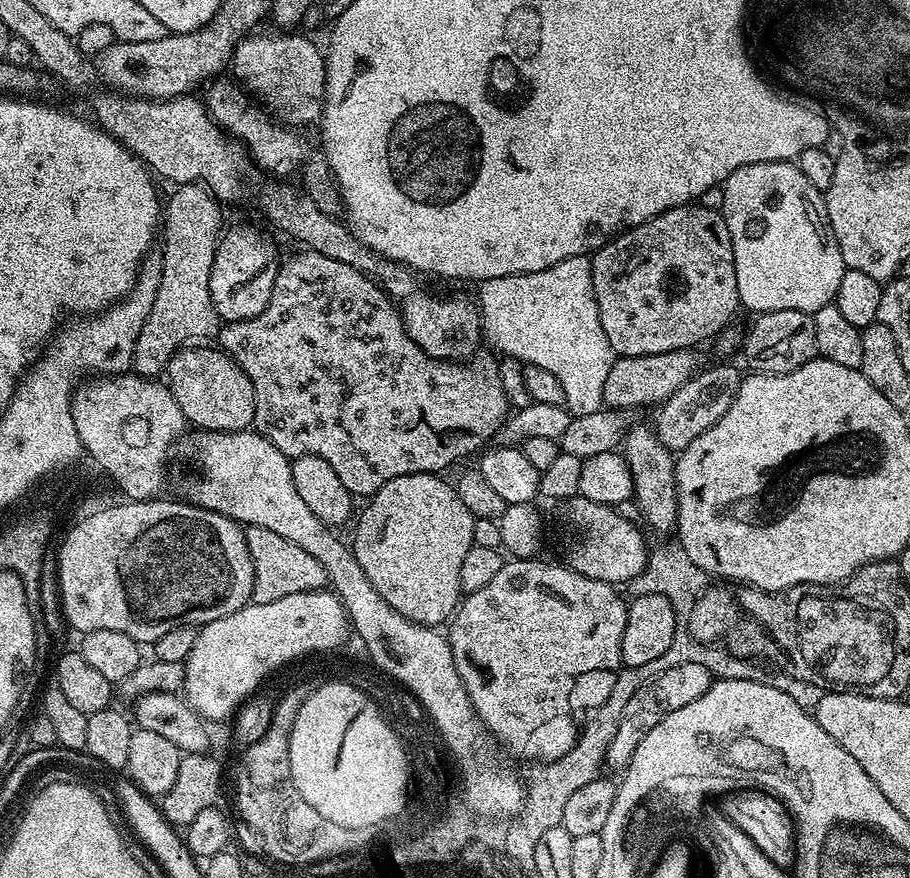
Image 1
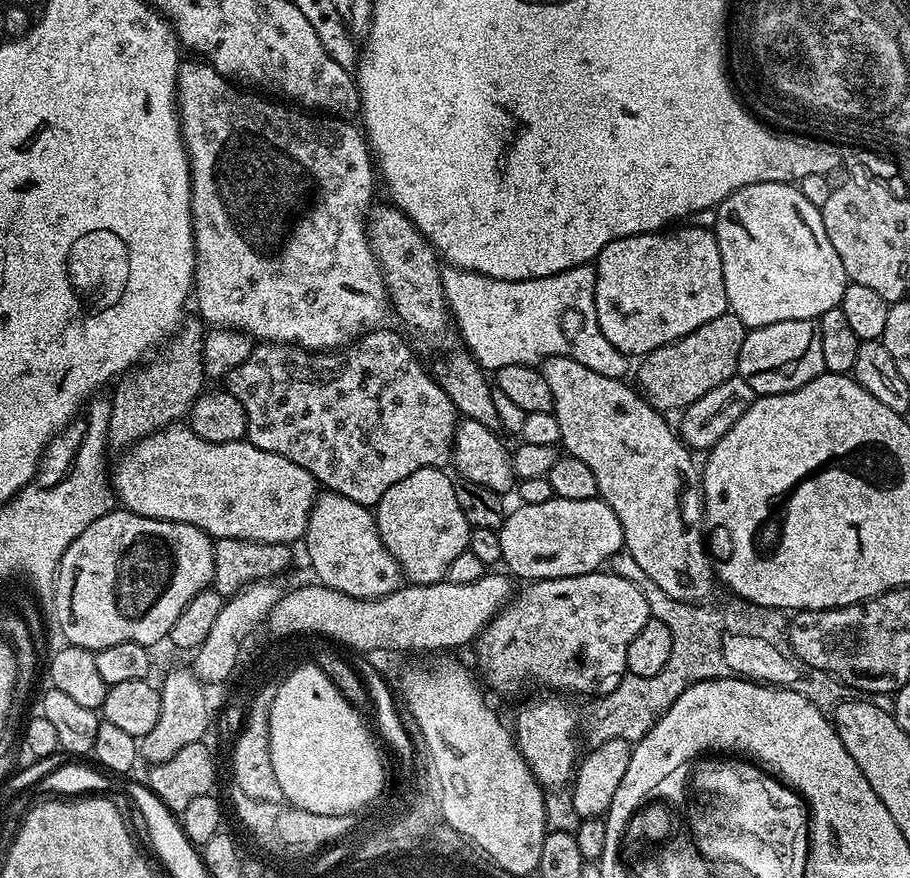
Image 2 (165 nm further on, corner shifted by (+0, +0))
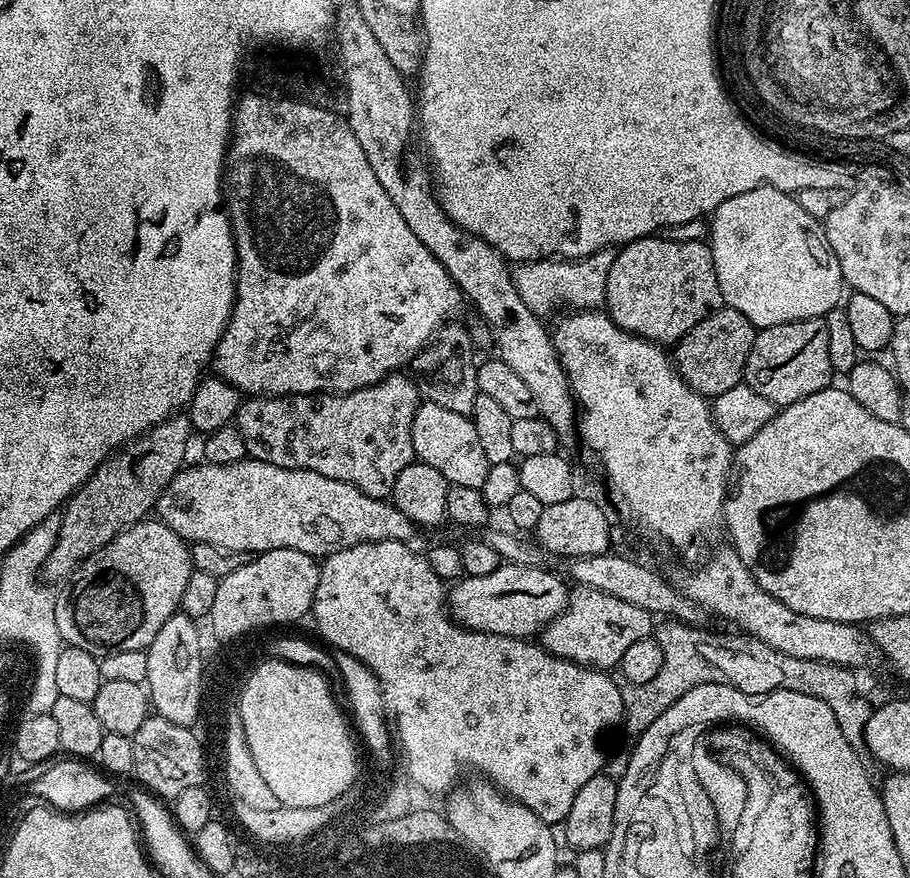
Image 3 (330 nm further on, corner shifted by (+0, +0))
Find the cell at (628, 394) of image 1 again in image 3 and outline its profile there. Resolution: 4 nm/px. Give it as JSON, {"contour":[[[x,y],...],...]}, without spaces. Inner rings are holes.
{"contour":[[[721,306],[698,326],[694,326],[674,345],[674,363],[677,372],[695,392],[705,398],[714,398],[725,390],[734,390],[744,380],[750,346],[758,329],[738,310]]]}

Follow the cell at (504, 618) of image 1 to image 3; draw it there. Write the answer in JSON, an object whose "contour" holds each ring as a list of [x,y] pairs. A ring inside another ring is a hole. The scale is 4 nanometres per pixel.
{"contour":[[[577,587],[568,597],[568,609],[544,629],[542,647],[550,654],[566,658],[575,664],[582,665],[583,668],[612,670],[619,665],[622,654],[626,654],[628,647],[642,638],[653,635],[652,620],[654,621],[653,613],[642,610],[631,602],[624,602],[622,598],[604,594],[602,590]]]}

